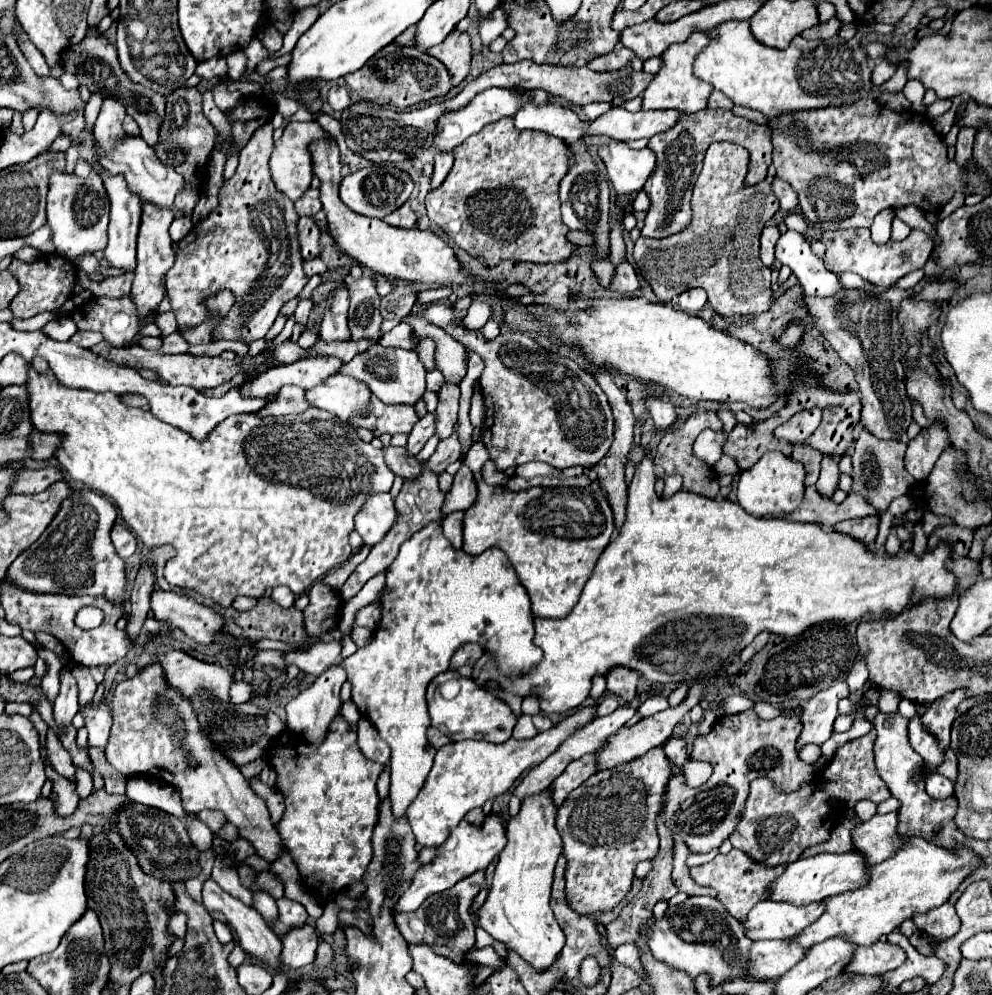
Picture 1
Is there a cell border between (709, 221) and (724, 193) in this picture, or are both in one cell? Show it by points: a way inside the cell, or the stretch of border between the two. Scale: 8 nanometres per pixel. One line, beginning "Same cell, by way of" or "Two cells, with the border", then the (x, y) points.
Same cell, by way of (714, 202)

